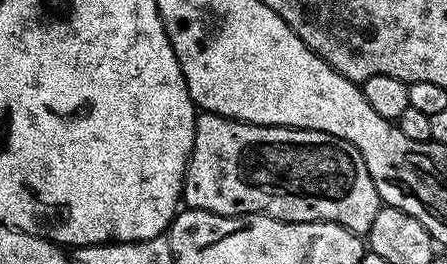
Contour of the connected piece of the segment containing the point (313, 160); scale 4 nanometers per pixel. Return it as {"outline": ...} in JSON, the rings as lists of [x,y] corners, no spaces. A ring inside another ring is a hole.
{"outline":[[[198,112],[195,123],[195,143],[189,156],[189,166],[185,169],[185,186],[181,189],[184,204],[191,209],[211,211],[215,215],[234,217],[248,213],[262,213],[280,221],[330,221],[350,229],[358,235],[368,234],[371,223],[375,223],[375,215],[382,207],[381,196],[377,194],[375,183],[371,179],[371,171],[367,171],[367,163],[363,163],[363,155],[351,143],[338,137],[327,135],[323,131],[310,129],[288,129],[282,125],[249,125],[246,121],[233,121],[229,117],[220,117],[218,113]]]}

